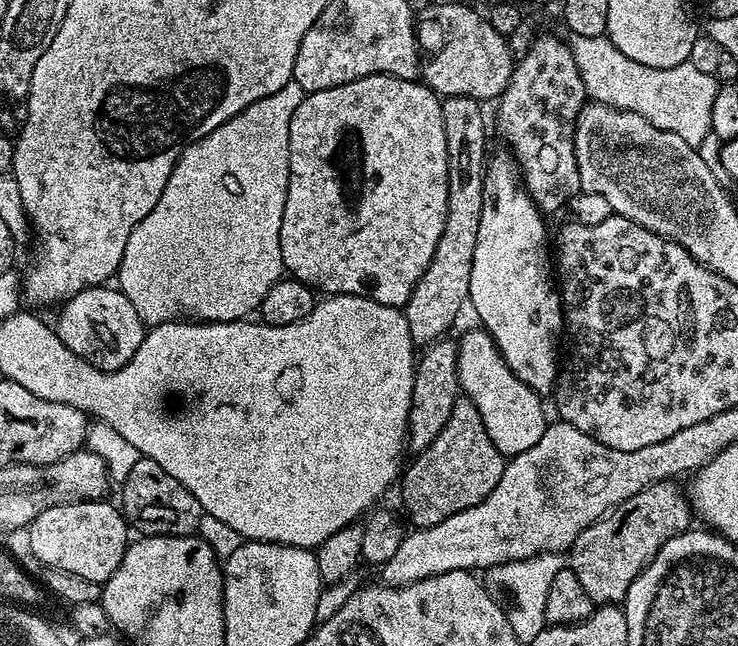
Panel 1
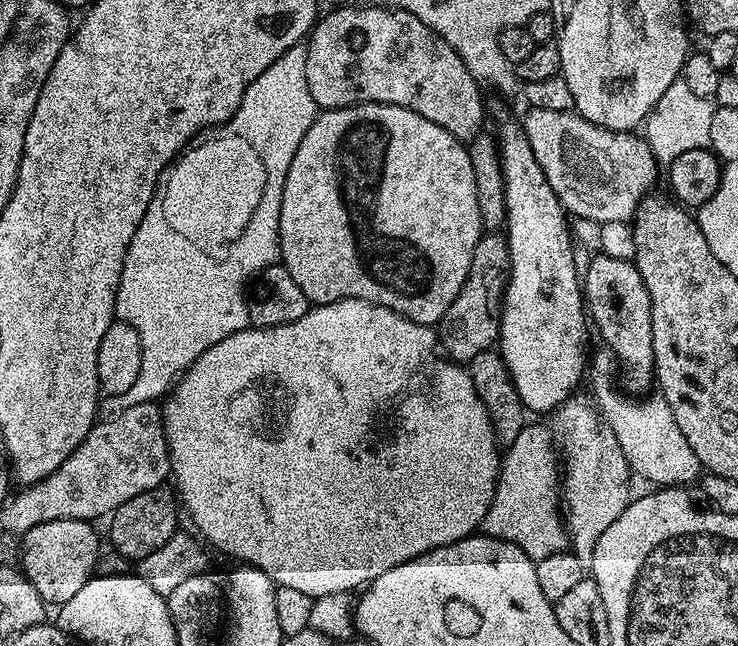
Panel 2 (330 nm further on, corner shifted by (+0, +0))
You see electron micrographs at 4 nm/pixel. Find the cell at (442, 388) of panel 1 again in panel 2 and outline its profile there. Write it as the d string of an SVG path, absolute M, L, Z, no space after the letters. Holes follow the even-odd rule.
M500 234L481 235L470 258L466 282L438 325L438 344L447 359L467 365L474 354L489 351L500 339L500 305L504 302L504 285L508 282L508 241Z

